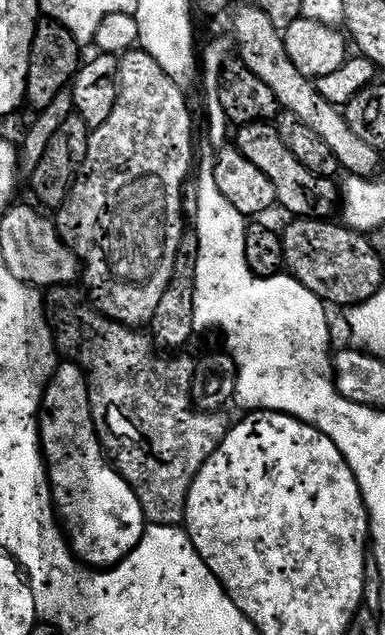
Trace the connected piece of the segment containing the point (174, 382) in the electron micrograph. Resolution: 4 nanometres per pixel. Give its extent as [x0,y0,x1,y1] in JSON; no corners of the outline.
[43,285,230,526]

